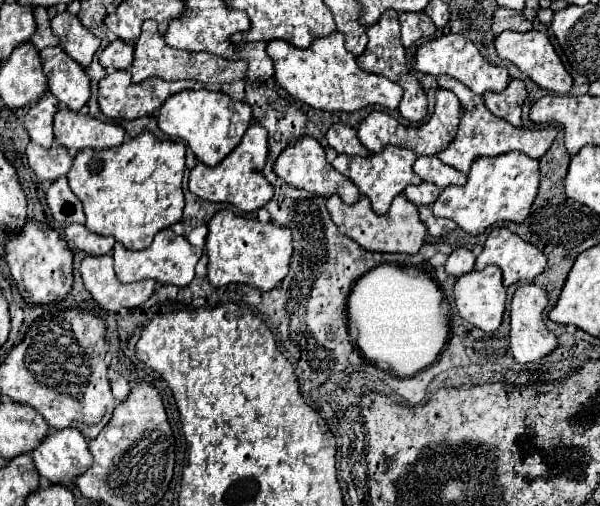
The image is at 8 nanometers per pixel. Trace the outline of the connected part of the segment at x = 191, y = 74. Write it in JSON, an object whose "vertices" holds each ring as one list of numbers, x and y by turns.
{"vertices":[[147,20,143,22,143,30,141,36,135,44,135,60,131,66,131,82,139,84,151,76,159,76,163,80,195,80,201,82,205,86,219,86,225,82,237,82,243,80,247,74,247,62,237,60,237,62,229,62,225,58,213,56,213,54,203,54,203,52,187,52,187,50,175,50,171,46,165,44,163,36,157,32,157,24,155,20]]}

